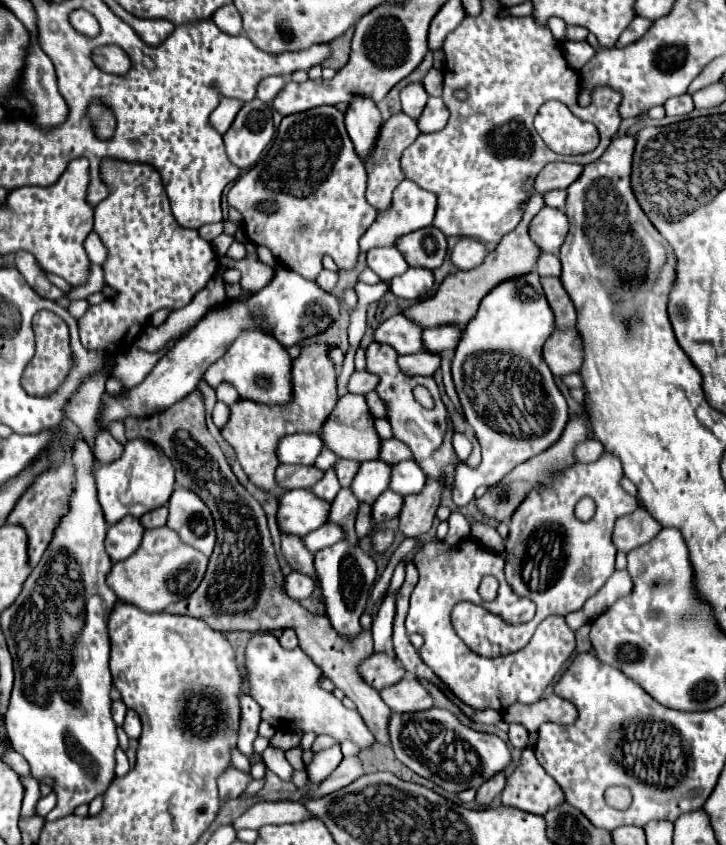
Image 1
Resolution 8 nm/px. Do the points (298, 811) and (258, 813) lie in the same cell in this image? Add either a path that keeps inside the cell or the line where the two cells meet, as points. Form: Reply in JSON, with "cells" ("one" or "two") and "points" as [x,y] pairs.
{"cells":"one","points":[[278,811]]}

